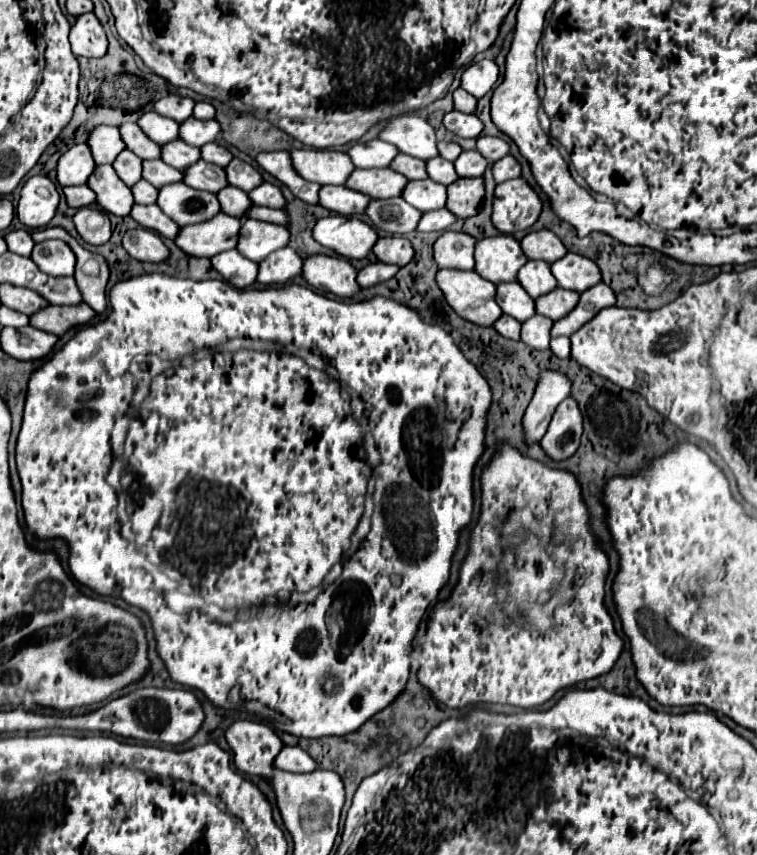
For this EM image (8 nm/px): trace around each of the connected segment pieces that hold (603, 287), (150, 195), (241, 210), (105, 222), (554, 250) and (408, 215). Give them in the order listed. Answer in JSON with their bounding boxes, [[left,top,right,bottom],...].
[[551,284,615,336],[133,180,157,204],[217,186,251,218],[73,208,111,244],[521,230,567,264],[365,198,421,234]]

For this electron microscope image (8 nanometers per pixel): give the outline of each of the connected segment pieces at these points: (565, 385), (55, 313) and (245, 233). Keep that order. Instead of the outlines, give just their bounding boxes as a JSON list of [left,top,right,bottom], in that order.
[[523,372,571,444],[31,304,95,334],[237,220,289,262]]

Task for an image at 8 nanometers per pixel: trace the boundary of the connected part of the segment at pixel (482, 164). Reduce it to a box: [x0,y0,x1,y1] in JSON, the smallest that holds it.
[453,150,487,178]

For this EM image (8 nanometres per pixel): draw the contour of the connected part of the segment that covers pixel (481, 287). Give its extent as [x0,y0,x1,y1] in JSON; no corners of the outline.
[435,268,503,326]

